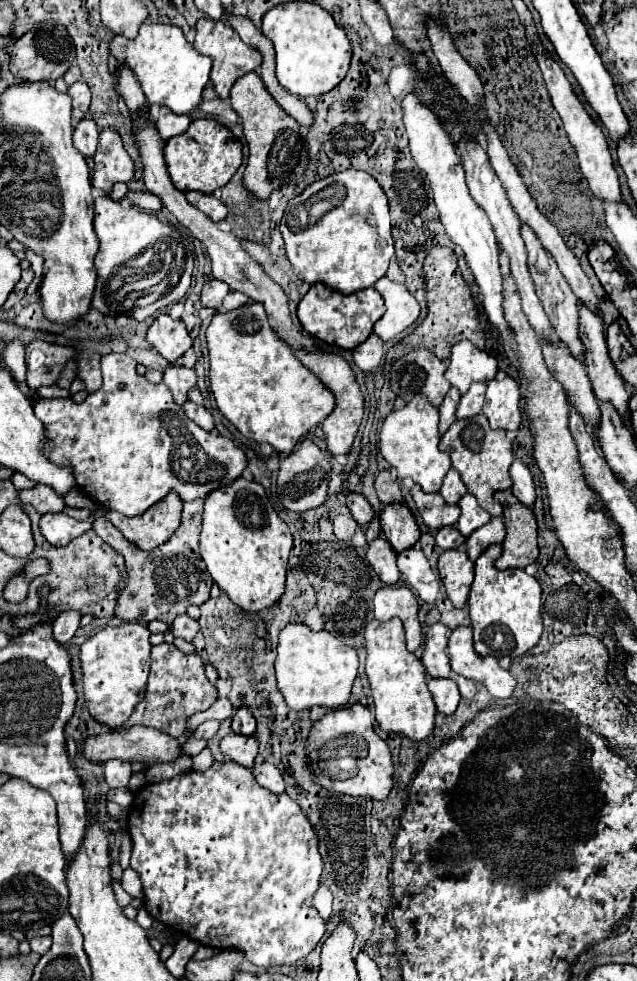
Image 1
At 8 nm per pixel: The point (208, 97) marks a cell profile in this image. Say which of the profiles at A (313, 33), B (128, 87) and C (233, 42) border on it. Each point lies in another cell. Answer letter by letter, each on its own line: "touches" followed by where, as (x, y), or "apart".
A: apart
B: apart
C: touches (216, 92)

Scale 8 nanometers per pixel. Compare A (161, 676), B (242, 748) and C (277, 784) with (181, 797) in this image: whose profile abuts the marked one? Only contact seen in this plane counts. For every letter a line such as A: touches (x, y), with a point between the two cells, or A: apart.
A: apart
B: touches (239, 763)
C: touches (263, 787)

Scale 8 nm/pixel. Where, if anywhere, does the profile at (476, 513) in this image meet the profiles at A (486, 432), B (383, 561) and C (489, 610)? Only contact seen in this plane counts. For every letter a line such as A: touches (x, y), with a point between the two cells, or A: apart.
A: touches (479, 503)
B: apart
C: touches (480, 526)

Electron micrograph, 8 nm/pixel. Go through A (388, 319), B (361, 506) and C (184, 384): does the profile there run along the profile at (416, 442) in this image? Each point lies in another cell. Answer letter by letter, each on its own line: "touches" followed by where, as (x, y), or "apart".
A: apart
B: apart
C: apart

